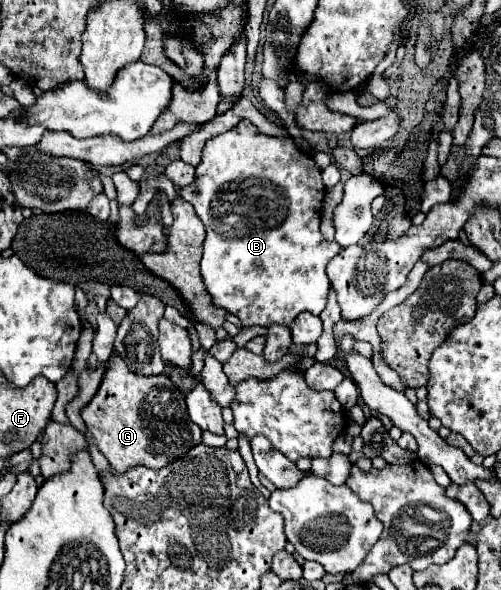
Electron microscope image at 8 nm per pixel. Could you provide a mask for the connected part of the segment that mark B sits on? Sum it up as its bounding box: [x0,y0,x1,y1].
[180,120,340,326]

